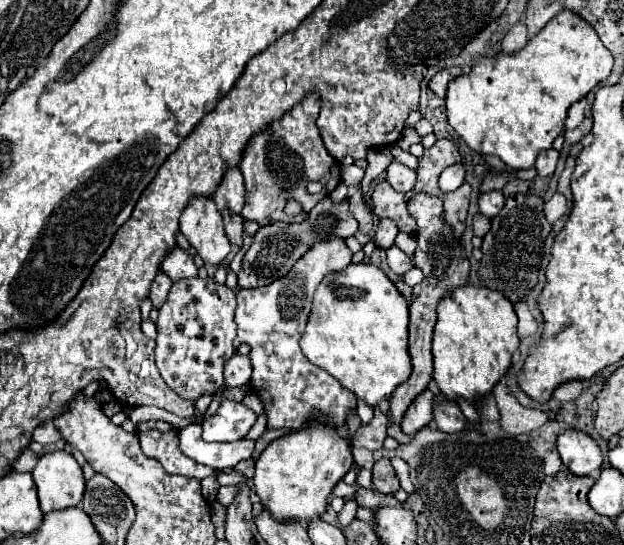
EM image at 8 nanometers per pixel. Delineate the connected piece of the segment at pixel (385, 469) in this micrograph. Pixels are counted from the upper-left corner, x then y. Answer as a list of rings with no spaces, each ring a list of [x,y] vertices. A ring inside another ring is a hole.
[[[380,459],[380,461],[374,463],[372,483],[374,483],[376,491],[380,491],[384,495],[392,495],[394,491],[400,489],[400,483],[398,483],[396,471],[390,465],[390,459]]]

